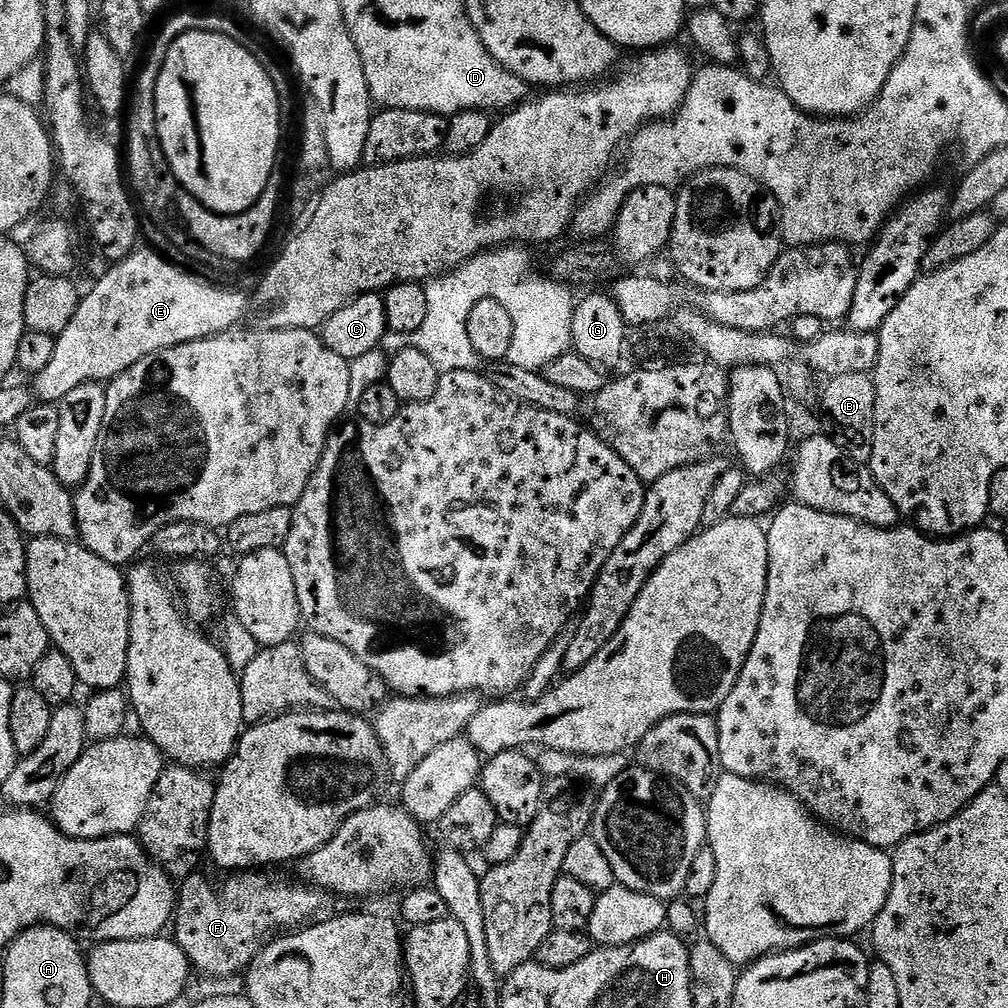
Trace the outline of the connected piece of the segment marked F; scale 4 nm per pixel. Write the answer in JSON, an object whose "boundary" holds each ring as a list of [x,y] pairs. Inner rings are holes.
{"boundary":[[[244,870],[229,875],[232,877],[220,885],[211,884],[201,874],[179,881],[174,939],[195,971],[197,968],[204,976],[241,975],[274,934],[299,929],[317,919],[321,896],[317,889],[295,879],[279,880],[268,874],[264,870]]]}

